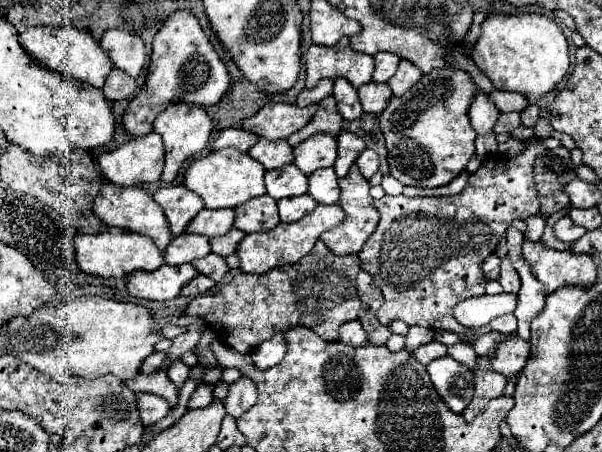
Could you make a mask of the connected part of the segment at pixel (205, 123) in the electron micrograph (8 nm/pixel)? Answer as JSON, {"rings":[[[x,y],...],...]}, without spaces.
{"rings":[[[175,102],[171,104],[169,108],[165,108],[157,120],[155,120],[155,132],[159,132],[163,136],[163,142],[165,142],[165,168],[163,168],[163,176],[161,180],[165,184],[173,182],[181,164],[201,152],[207,144],[209,144],[209,138],[211,138],[211,130],[213,130],[213,120],[207,116],[205,108],[203,106],[195,106],[195,104],[187,104],[187,102]]]}

